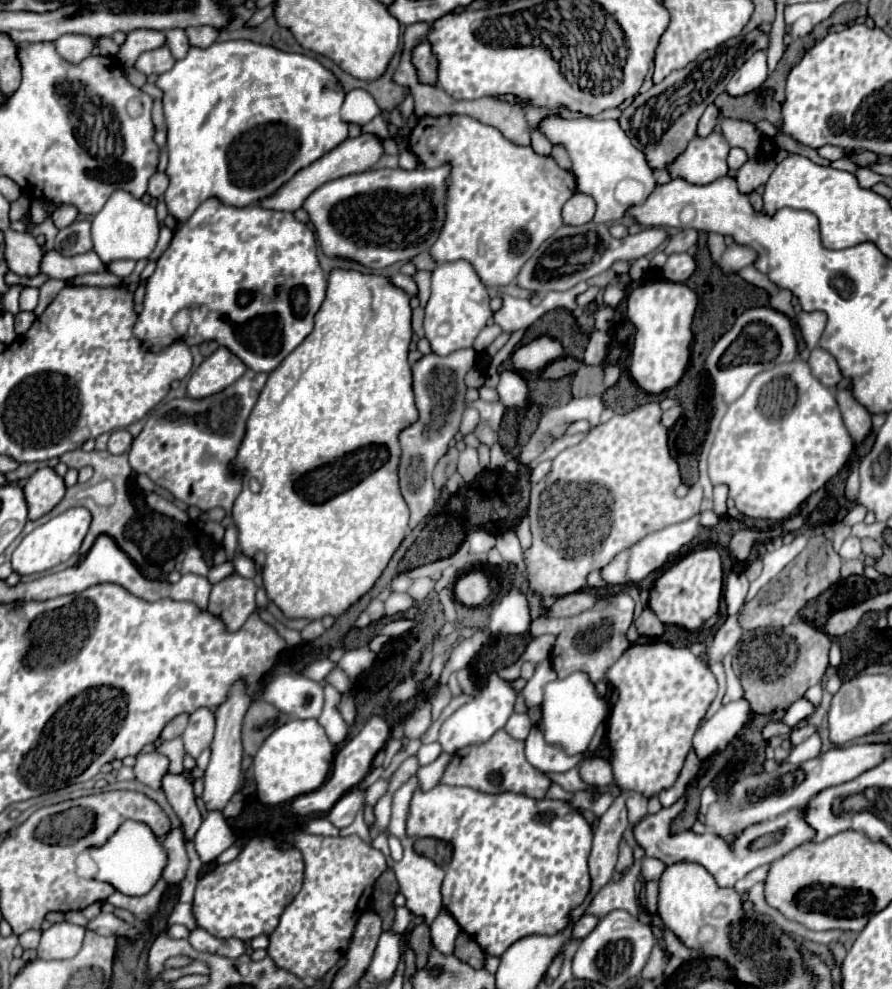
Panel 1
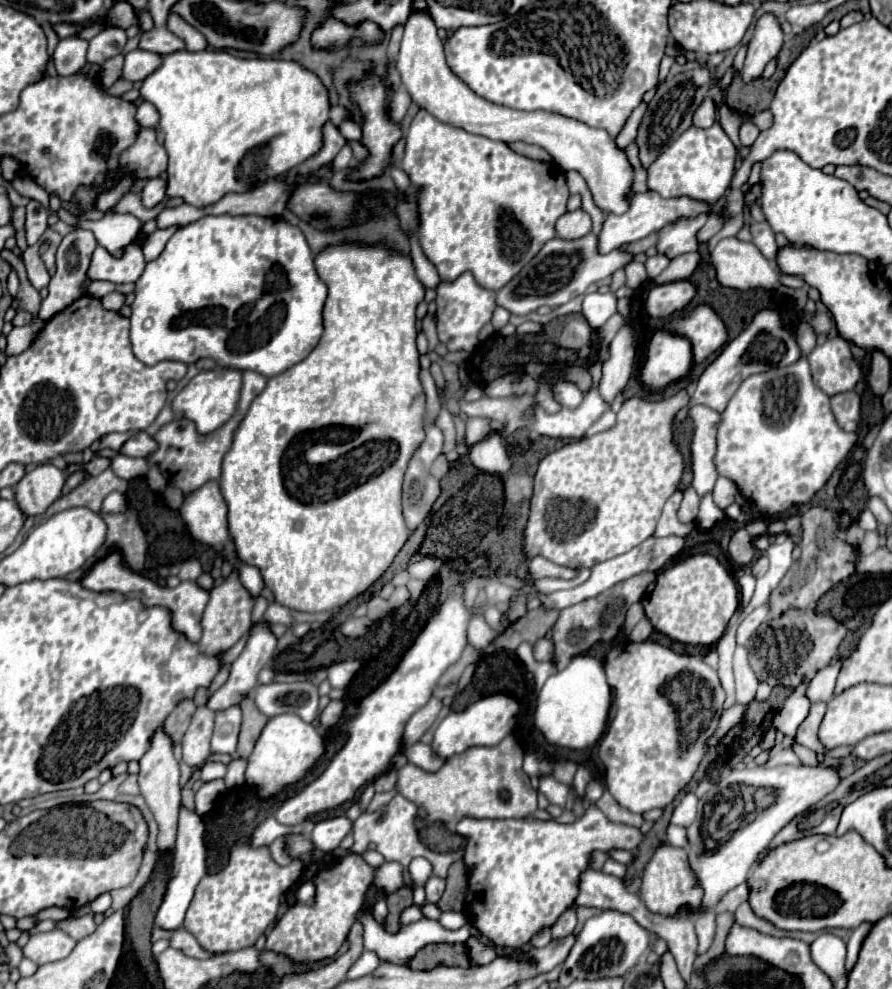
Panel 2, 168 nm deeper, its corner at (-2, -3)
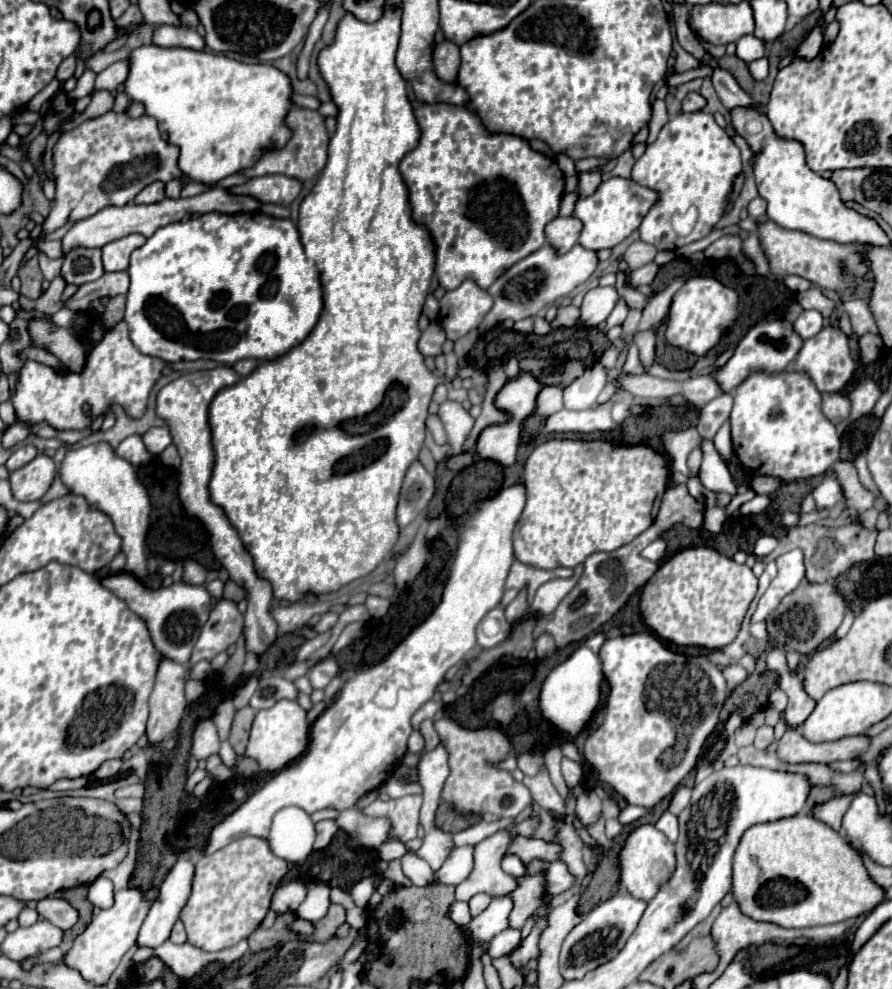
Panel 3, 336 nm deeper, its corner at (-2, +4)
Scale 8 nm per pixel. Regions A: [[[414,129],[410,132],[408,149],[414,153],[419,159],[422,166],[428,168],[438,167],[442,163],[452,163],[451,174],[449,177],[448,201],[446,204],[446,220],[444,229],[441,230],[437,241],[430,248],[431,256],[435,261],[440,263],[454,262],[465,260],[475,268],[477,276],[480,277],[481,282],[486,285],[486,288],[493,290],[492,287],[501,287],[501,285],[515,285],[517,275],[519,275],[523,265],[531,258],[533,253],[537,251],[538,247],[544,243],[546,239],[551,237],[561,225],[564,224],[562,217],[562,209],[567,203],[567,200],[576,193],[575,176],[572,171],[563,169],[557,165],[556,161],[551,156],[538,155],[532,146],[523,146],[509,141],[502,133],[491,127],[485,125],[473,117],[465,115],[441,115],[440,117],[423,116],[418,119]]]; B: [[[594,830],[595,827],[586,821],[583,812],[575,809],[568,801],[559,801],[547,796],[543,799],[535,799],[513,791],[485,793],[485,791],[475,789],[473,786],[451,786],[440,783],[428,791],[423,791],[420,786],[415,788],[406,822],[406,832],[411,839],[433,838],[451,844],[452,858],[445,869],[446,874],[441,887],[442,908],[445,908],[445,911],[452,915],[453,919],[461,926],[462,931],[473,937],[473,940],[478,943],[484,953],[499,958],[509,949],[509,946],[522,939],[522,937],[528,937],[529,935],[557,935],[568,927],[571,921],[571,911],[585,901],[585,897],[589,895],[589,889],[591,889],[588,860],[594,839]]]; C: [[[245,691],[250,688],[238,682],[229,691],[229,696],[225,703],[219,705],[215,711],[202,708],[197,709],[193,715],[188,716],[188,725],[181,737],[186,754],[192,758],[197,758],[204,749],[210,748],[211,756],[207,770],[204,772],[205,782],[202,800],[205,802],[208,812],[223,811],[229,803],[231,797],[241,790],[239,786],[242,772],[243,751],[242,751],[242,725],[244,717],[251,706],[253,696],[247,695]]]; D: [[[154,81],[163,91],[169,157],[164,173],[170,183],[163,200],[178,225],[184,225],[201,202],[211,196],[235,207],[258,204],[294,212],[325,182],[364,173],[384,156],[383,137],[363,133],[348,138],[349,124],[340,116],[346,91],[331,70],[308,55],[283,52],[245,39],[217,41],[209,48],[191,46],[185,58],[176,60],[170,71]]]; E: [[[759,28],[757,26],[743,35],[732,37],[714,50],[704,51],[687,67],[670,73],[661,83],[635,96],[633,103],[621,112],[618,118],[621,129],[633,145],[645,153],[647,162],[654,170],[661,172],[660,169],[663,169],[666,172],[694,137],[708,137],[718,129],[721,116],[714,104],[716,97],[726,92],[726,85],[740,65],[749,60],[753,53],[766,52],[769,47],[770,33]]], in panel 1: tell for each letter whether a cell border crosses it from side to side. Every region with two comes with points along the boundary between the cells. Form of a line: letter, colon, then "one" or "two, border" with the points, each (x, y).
A: one
B: one
C: two, border (214, 711), (215, 727), (210, 747)
D: two, border (347, 138), (302, 168), (273, 194), (257, 203)
E: two, border (713, 104), (709, 104), (699, 117), (696, 135)

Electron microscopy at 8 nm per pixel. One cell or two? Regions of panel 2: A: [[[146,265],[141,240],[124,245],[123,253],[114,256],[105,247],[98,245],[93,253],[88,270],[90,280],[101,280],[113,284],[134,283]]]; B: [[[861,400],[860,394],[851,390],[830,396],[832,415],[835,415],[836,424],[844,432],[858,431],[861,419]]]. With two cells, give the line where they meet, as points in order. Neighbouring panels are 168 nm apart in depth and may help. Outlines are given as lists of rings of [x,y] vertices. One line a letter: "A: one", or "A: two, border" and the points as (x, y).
A: one
B: one

